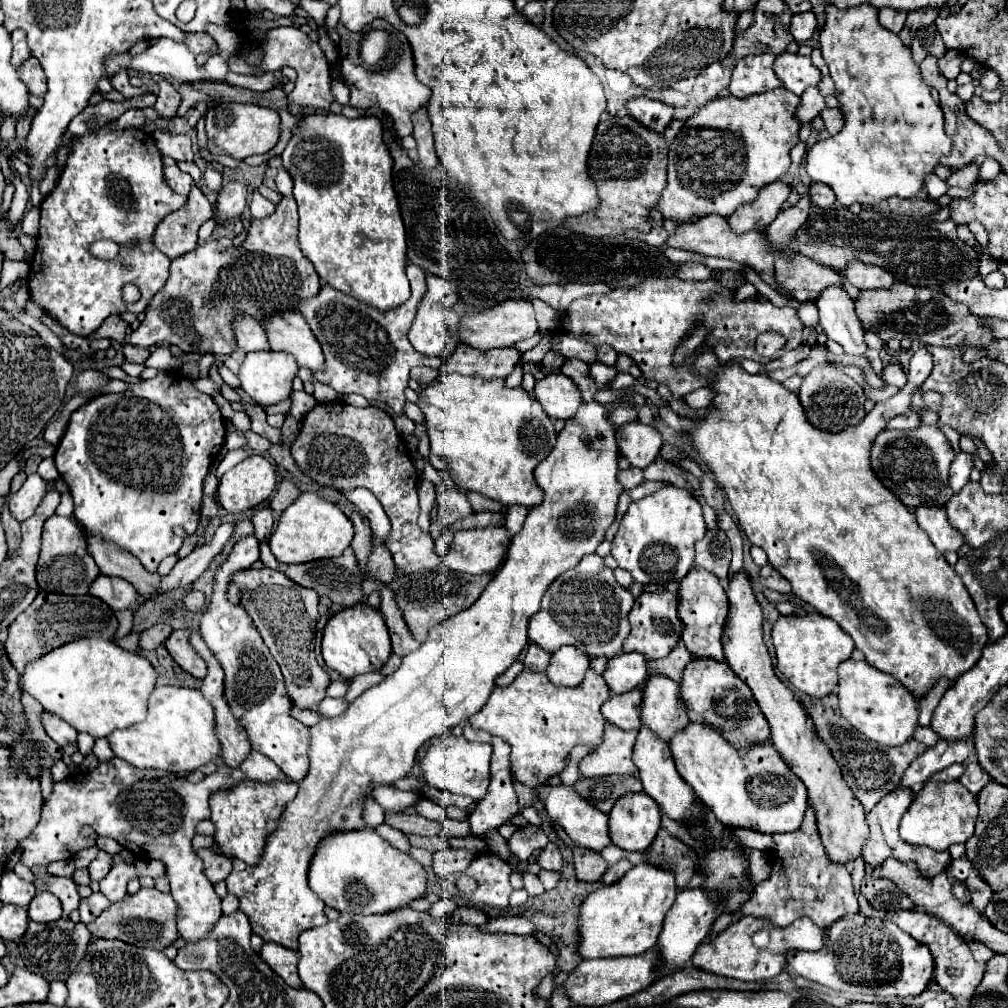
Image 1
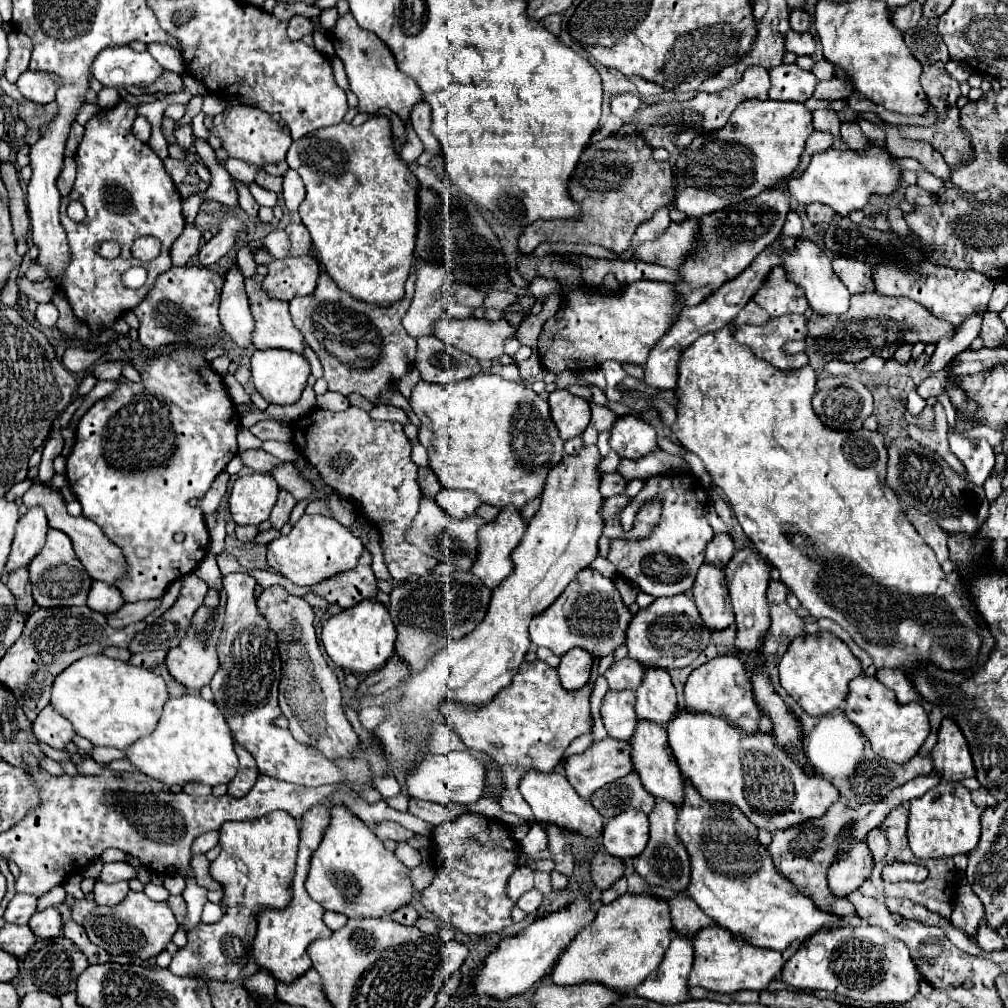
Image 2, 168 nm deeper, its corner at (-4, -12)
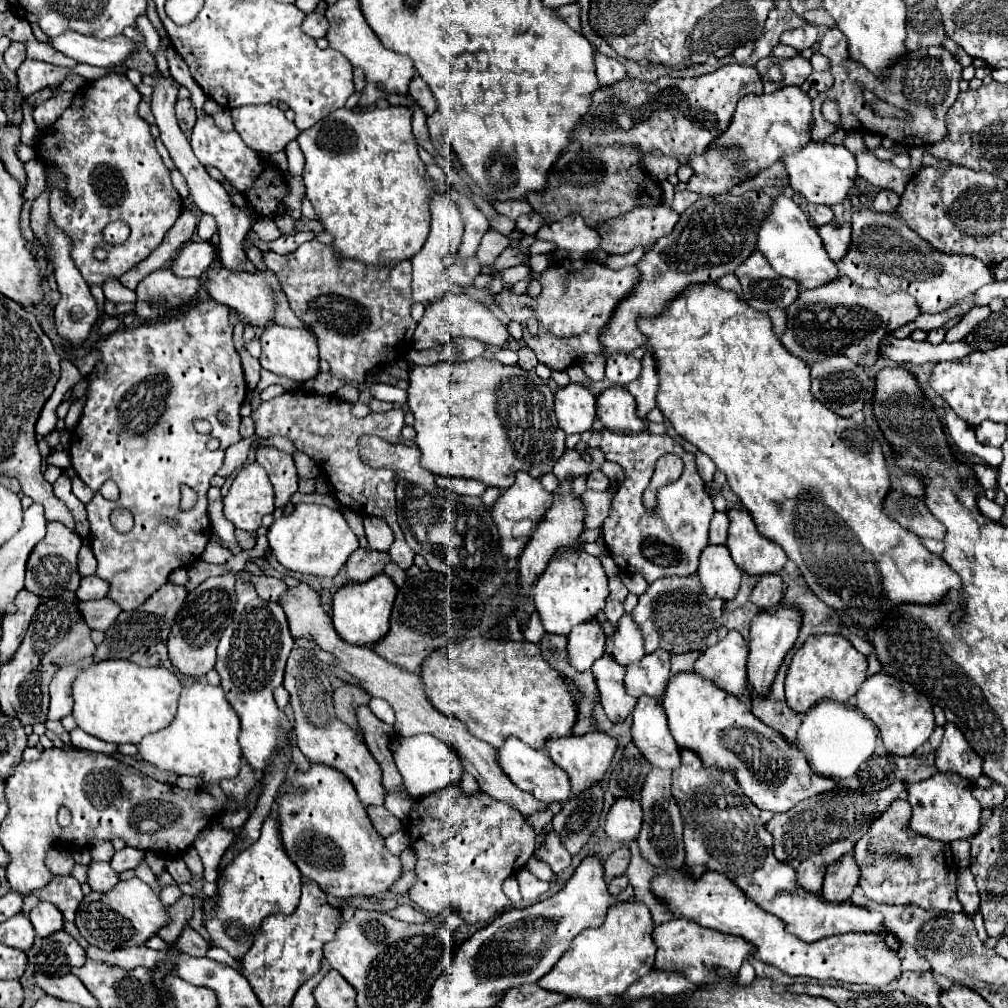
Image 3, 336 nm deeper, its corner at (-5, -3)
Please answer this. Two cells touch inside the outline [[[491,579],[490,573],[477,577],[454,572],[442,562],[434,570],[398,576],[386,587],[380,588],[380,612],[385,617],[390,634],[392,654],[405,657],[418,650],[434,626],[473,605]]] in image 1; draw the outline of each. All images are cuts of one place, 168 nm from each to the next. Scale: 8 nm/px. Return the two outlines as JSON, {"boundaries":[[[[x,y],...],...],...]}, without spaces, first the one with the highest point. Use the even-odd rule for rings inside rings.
{"boundaries":[[[[442,562],[434,570],[398,576],[388,586],[394,594],[395,602],[409,632],[417,642],[423,643],[434,626],[473,605],[491,579],[492,574],[490,573],[477,577],[476,575],[454,572]]],[[[387,585],[380,588],[378,592],[380,592],[381,597],[380,612],[385,617],[385,623],[390,634],[392,654],[405,657],[410,652],[418,650],[421,643],[417,642],[409,632],[391,588]]]]}

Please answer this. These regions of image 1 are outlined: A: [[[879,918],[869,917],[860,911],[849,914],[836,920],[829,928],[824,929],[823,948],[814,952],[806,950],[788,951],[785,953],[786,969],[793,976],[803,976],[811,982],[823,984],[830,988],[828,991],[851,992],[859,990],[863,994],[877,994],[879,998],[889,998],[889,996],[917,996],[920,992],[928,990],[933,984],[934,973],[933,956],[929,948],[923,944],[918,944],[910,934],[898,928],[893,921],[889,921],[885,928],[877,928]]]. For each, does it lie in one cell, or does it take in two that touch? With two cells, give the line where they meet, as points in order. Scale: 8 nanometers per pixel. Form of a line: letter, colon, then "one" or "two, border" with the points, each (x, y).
A: one

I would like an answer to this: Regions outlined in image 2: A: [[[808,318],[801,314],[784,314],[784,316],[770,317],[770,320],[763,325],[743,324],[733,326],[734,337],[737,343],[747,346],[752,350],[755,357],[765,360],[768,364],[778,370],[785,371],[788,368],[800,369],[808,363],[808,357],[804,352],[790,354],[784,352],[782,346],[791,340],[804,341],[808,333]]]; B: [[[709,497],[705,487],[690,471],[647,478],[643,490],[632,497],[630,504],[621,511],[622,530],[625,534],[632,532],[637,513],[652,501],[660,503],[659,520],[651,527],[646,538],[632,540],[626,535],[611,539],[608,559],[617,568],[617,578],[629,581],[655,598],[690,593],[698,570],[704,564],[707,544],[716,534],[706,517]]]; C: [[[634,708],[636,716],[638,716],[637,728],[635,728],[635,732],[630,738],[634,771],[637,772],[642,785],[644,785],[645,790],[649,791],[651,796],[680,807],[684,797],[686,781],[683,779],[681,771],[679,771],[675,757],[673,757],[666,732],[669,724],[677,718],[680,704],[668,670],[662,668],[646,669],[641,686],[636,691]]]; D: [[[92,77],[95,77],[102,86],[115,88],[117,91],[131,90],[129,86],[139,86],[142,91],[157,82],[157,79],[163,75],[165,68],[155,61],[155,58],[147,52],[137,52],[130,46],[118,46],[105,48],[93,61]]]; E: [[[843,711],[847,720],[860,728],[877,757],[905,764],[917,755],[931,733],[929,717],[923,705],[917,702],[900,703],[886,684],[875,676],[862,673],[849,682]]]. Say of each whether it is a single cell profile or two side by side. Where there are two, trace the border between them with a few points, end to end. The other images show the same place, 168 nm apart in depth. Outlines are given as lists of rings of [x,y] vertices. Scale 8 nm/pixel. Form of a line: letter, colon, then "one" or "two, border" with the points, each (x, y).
A: one
B: one
C: two, border (638, 720), (645, 719), (658, 723), (665, 729)
D: one
E: one

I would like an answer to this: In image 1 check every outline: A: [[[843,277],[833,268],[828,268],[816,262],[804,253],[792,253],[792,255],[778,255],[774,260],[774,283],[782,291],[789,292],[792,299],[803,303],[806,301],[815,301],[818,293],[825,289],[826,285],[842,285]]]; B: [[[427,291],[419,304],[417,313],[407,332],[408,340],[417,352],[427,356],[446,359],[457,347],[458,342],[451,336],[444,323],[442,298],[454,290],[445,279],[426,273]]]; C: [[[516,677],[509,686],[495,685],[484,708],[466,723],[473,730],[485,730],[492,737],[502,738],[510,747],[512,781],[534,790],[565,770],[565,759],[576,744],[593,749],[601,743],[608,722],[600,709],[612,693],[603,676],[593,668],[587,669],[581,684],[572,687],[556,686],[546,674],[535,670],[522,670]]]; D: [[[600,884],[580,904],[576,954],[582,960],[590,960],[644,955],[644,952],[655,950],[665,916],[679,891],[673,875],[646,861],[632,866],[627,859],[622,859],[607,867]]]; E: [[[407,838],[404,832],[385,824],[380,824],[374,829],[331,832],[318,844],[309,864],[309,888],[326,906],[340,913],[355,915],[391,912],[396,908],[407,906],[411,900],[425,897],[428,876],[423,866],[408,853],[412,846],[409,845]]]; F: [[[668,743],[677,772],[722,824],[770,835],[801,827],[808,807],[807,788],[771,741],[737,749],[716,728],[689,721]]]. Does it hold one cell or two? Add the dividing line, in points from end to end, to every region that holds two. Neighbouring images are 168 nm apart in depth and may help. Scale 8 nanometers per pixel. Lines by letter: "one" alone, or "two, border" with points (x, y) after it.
A: one
B: one
C: one
D: two, border (632, 867), (614, 882), (601, 885)
E: two, border (374, 828), (392, 845), (407, 853)
F: one

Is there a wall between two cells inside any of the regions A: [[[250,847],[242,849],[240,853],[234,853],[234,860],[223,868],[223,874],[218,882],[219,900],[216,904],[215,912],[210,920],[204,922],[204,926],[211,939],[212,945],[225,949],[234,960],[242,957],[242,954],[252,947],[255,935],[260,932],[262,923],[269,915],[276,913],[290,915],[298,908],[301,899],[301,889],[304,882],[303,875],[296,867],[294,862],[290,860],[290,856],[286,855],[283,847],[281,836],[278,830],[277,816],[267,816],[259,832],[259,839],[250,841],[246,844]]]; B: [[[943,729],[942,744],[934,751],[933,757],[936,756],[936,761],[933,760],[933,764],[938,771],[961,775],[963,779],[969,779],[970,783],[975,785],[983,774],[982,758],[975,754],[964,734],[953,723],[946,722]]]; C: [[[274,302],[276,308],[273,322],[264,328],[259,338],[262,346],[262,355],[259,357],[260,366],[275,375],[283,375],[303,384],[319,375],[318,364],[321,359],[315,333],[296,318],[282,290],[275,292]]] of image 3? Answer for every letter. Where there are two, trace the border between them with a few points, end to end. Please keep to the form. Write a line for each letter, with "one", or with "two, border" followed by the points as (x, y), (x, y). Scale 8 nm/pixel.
A: one
B: one
C: two, border (273, 322), (287, 326), (304, 326)

